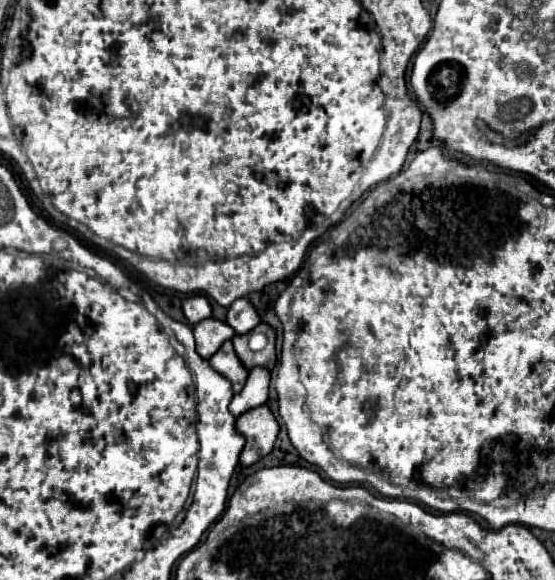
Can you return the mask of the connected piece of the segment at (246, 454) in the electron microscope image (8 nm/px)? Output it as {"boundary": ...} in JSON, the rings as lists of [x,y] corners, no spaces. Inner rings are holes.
{"boundary":[[[267,405],[255,407],[255,409],[247,411],[245,415],[239,415],[235,427],[247,441],[241,451],[241,457],[239,457],[241,467],[251,467],[261,457],[265,457],[273,451],[273,445],[275,445],[275,439],[279,433],[279,425]]]}

